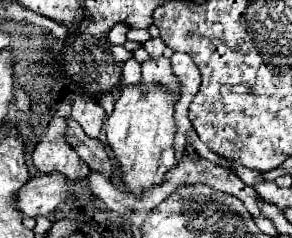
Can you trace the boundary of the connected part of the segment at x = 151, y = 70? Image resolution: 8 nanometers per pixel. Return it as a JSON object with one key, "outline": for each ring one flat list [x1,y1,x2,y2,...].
{"outline":[[167,58,149,60,141,64,143,80,139,86,125,86,121,90,119,100,115,102,115,112,107,118,107,144,113,152,113,164,119,168,121,184,131,194,143,194,151,186,163,184,167,170,177,166,173,154,173,138,175,138,175,120,173,120,173,102,181,94,181,86,177,84,171,62]]}

